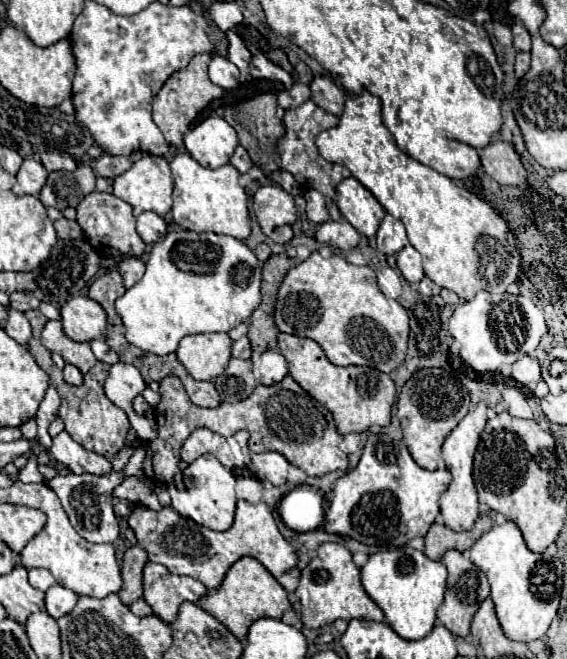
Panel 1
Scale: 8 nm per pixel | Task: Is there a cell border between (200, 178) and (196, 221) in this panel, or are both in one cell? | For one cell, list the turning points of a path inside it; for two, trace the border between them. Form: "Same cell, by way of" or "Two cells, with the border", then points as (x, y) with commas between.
Same cell, by way of (201, 200)

